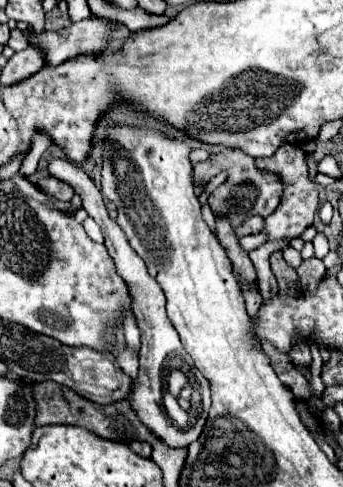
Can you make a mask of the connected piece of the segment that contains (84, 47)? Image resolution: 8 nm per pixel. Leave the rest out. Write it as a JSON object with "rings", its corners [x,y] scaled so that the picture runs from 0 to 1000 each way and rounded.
{"rings":[[[262,33],[227,49],[204,49],[163,66],[122,66],[87,78],[93,90],[117,94],[134,111],[134,131],[181,131],[187,123],[227,111],[292,107],[321,82],[327,57],[350,53],[332,41]]]}

